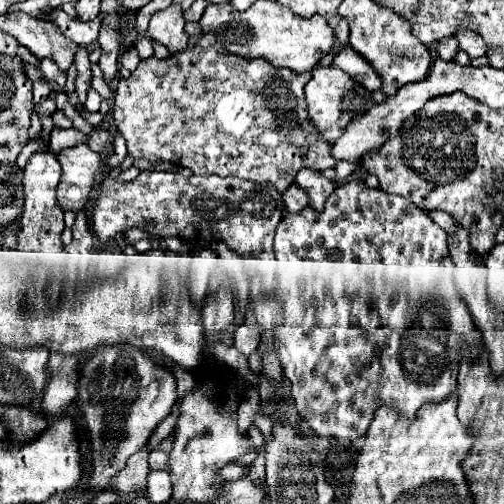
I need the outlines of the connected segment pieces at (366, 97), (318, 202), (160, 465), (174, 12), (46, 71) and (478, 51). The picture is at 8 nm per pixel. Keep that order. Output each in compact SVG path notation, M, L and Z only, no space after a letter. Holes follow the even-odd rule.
M317 66L315 70L311 70L311 80L305 84L305 100L307 100L309 118L315 130L323 134L325 142L335 142L335 138L339 138L343 126L347 126L351 118L367 112L375 104L371 92L363 90L363 86L351 80L351 76L343 74L343 70L333 66Z
M307 168L297 174L295 184L307 192L307 196L309 196L309 206L311 206L315 212L323 212L325 200L327 200L329 194L335 190L335 184L333 184L331 180L323 178L319 172L307 170Z
M165 438L149 456L151 470L167 470L167 454L171 454L171 438Z
M171 4L165 10L159 10L151 16L147 34L159 44L167 46L171 54L179 54L187 48L189 36L185 34L185 18L179 4ZM153 32L153 36L151 36Z
M49 58L41 60L41 64L39 64L39 72L41 72L47 80L55 82L57 86L65 86L65 80L67 80L65 72L61 72L61 70L55 66L55 62L51 62Z
M459 30L455 34L455 40L459 44L459 50L467 52L471 58L485 54L485 42L483 42L483 38L479 38L479 34L475 34L473 30Z

